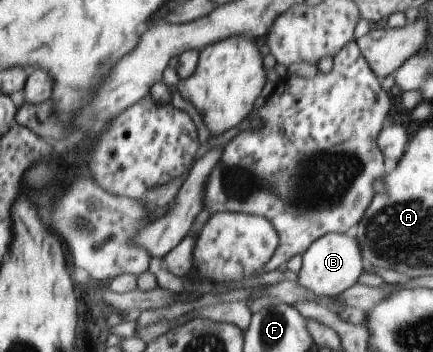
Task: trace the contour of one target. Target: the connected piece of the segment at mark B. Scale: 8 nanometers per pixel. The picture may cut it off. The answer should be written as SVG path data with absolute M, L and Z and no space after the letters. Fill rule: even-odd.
M328 233L316 239L302 254L301 265L297 273L297 283L326 300L342 294L352 286L362 272L361 246L354 236L347 233Z

